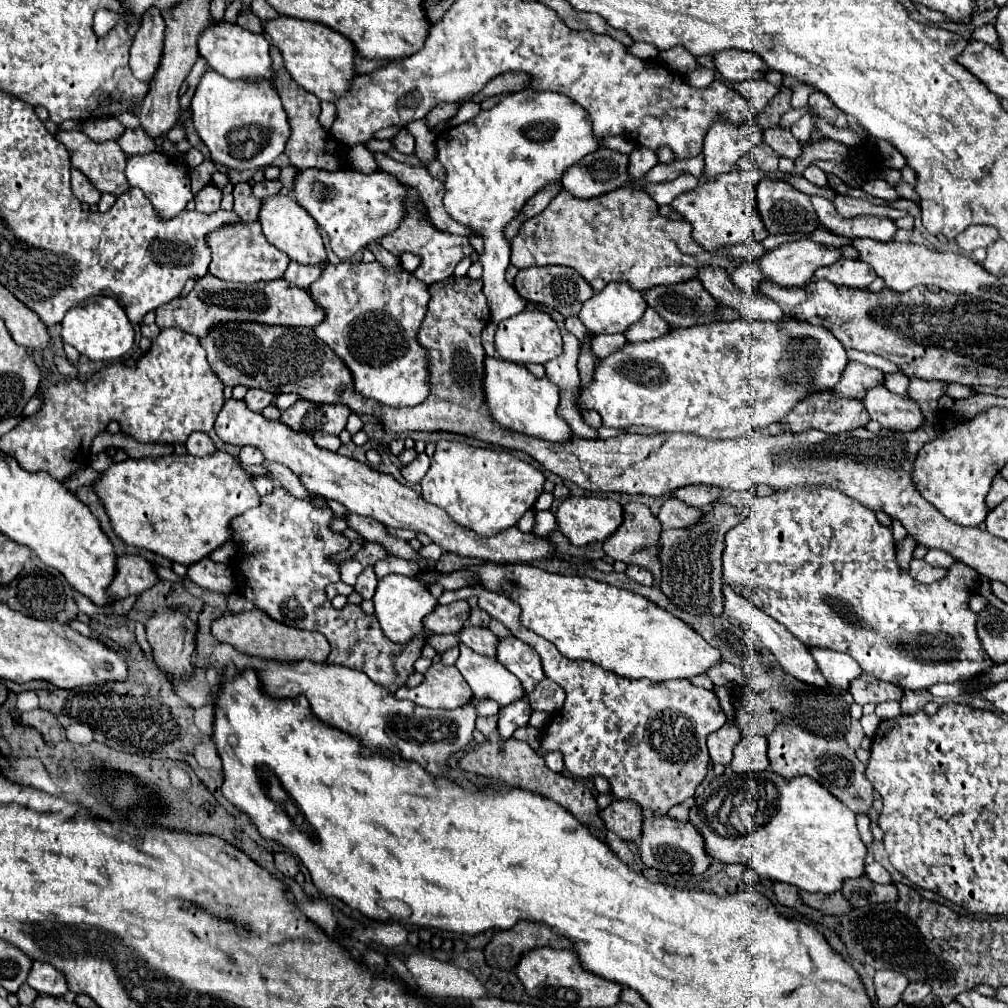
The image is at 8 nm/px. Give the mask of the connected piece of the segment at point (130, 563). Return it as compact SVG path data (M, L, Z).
M125 554L117 558L117 574L109 586L109 592L111 596L117 596L119 600L123 600L131 594L141 594L153 588L157 582L159 582L159 576L153 562L149 562L143 556Z

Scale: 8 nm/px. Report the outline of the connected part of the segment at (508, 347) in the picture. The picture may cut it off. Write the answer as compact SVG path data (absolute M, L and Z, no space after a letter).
M523 310L499 324L495 332L495 350L501 358L511 362L545 364L547 360L553 360L563 352L563 342L561 342L559 326L549 314L539 310Z

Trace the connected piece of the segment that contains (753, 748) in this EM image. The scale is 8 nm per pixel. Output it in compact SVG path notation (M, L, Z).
M745 736L735 746L733 760L731 760L733 772L763 772L769 766L767 760L767 738L763 736Z

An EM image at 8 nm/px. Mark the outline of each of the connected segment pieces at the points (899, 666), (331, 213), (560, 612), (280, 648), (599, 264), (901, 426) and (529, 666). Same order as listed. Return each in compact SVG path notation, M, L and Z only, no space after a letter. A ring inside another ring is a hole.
M819 484L819 488L791 488L791 492L773 492L771 496L765 496L765 498L755 496L755 502L751 506L751 514L747 516L747 520L743 520L739 526L729 530L725 536L723 580L735 594L745 596L747 600L751 600L751 604L761 608L767 616L781 622L805 646L821 646L821 648L829 648L835 652L845 652L859 662L863 672L875 676L877 680L893 682L903 690L925 690L937 682L955 682L955 680L973 678L979 672L983 672L985 668L993 666L993 662L989 660L987 652L983 650L983 646L977 638L977 628L975 628L977 614L969 610L969 596L979 586L979 574L973 568L967 568L967 564L955 562L949 568L947 576L939 582L923 584L923 582L913 580L907 572L901 570L901 566L895 560L893 530L889 526L879 524L873 510L859 504L857 500L851 500L847 494L843 494L835 488L827 488L827 484Z
M303 170L295 178L293 196L297 204L301 204L329 234L335 256L343 260L351 258L371 240L391 234L407 214L407 188L385 170L375 170L373 174L351 170Z
M483 564L473 566L469 570L445 574L439 578L439 582L445 586L445 590L459 590L463 586L471 584L483 584L489 590L505 592L511 596L513 602L521 606L521 624L535 634L543 636L545 640L553 642L557 650L575 660L589 660L609 672L615 672L625 678L649 678L651 682L665 682L665 680L689 680L693 676L705 674L709 668L721 662L721 654L717 648L707 644L703 636L699 636L689 624L675 618L667 610L659 608L651 600L645 600L639 594L633 594L629 590L603 584L591 578L579 578L579 576L561 576L551 574L541 568L523 566L523 564Z
M253 608L249 612L229 612L217 618L211 624L211 634L229 646L233 646L241 654L249 656L263 656L267 660L279 660L279 662L295 662L295 660L311 660L311 662L325 662L331 648L327 638L321 632L307 632L307 630L297 630L289 628L285 624L279 624L271 620L263 610Z
M621 186L589 200L579 200L567 190L561 190L551 204L527 220L513 238L511 264L519 270L549 264L571 266L595 292L615 280L629 282L635 290L645 292L653 286L669 286L697 278L695 272L703 266L735 270L737 260L751 262L765 254L765 246L755 240L705 252L689 234L691 224L659 216L657 204L641 188Z
M875 386L865 392L865 408L871 420L891 430L909 432L923 424L919 406L907 396L889 392L885 386Z
M515 636L499 638L497 660L521 680L527 694L537 686L537 682L541 682L545 678L545 674L541 670L539 654Z

